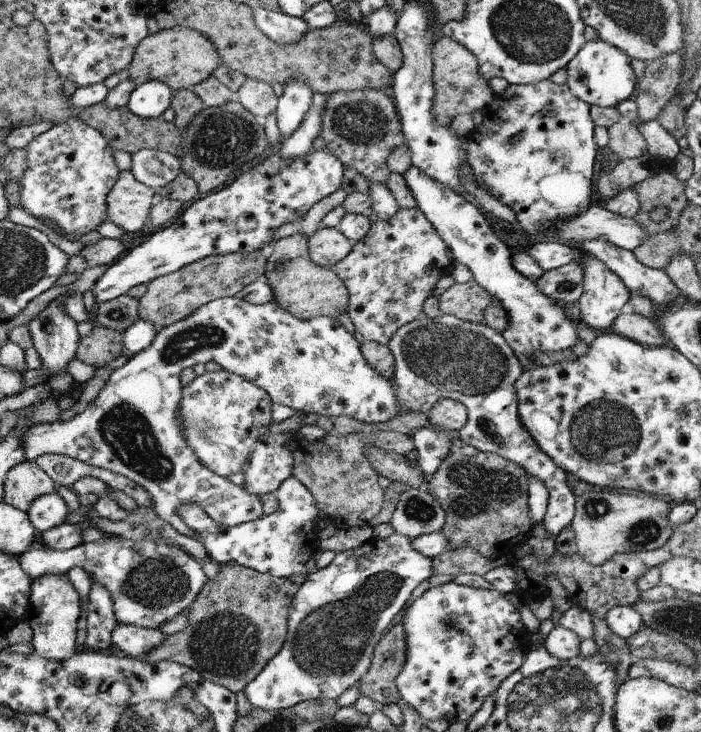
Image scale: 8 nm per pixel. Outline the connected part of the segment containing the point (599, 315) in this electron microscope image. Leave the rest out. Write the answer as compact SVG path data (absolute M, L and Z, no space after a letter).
M581 249L579 266L583 270L583 282L577 308L579 308L579 320L589 328L598 332L608 331L614 318L619 314L621 306L629 300L630 291L625 288L621 279L617 278L611 270L605 268L601 260L595 256L589 256Z

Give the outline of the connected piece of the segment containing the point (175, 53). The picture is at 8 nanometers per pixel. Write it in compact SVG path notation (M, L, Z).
M174 25L169 29L159 29L156 33L147 34L140 40L133 50L131 62L123 72L123 78L129 78L136 85L158 80L174 92L189 89L205 80L219 64L222 64L221 58L207 38L196 30Z

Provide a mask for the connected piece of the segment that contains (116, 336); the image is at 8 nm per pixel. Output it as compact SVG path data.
M93 323L91 332L78 340L74 358L83 364L90 364L96 370L111 364L124 352L123 332L98 326Z

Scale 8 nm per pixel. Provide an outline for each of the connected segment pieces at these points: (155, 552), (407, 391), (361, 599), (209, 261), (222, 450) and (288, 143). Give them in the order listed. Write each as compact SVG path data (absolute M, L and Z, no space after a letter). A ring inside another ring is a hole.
M113 534L103 535L95 542L80 544L61 552L49 550L41 545L32 545L29 550L19 555L18 560L21 570L29 576L31 581L41 578L43 574L63 576L69 568L79 566L81 570L85 570L91 584L99 584L109 592L111 602L113 602L114 620L118 624L137 626L137 628L157 629L161 624L165 624L165 621L171 620L176 614L185 612L207 580L201 562L178 549L170 541L140 540L137 542Z
M441 314L435 318L420 316L401 326L386 345L394 360L393 376L390 381L400 413L427 413L434 401L439 399L459 401L467 411L465 426L458 431L459 440L467 446L473 446L475 450L497 454L505 460L514 462L527 475L541 480L541 484L547 490L548 498L540 525L547 534L557 536L563 526L570 524L576 498L569 490L573 480L543 454L543 451L533 442L533 438L527 434L527 430L521 426L517 418L518 402L514 382L521 376L522 370L513 351L498 332L485 324L469 323L451 315Z
M391 533L386 538L371 537L357 548L335 553L325 568L306 574L288 607L284 642L263 670L243 688L247 702L252 708L275 710L322 697L336 700L369 670L373 649L383 636L381 633L405 609L411 600L411 590L432 575L431 568L431 559L415 552L408 538Z
M262 251L234 252L213 255L186 264L176 271L161 275L147 282L145 292L138 298L138 318L151 322L157 329L165 328L181 318L187 318L191 312L203 304L221 298L238 296L244 286L263 276L266 257Z
M223 369L207 371L194 377L191 382L180 386L180 391L181 400L177 408L177 420L181 424L181 434L185 438L185 444L187 448L193 450L197 462L221 478L239 472L243 463L248 461L251 448L257 442L257 438L268 432L267 427L271 421L269 396L248 380L243 380Z
M314 92L311 104L305 112L299 126L283 140L277 154L283 160L295 160L297 156L305 156L312 150L313 140L319 136L321 130L321 112L325 108L325 95Z

